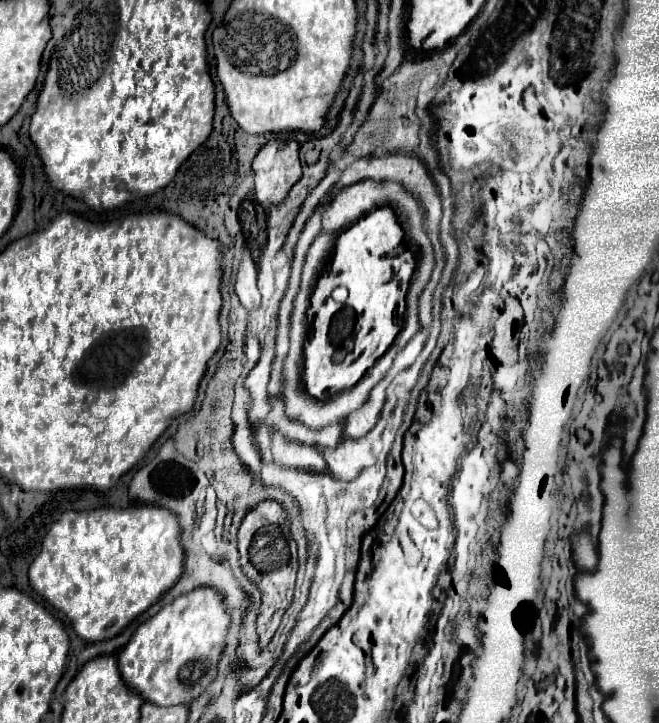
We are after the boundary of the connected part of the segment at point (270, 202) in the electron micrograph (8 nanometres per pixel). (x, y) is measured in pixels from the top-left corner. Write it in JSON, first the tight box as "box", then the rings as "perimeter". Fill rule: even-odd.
{"box":[252,142,302,212],"perimeter":[[[268,142],[252,162],[256,174],[256,202],[270,212],[274,204],[282,204],[290,188],[302,178],[296,142]]]}

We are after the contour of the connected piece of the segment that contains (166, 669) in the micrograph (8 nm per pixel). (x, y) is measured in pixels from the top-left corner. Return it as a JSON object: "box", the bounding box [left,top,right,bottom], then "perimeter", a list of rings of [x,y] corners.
{"box":[118,586,230,706],"perimeter":[[[210,586],[194,588],[178,596],[174,602],[164,606],[158,614],[136,628],[132,640],[118,656],[122,678],[148,702],[160,706],[190,704],[206,688],[206,674],[198,684],[188,686],[184,680],[180,680],[182,668],[190,662],[204,662],[208,666],[208,672],[214,672],[222,658],[228,630],[230,614],[224,608],[222,592],[214,592],[214,588]]]}

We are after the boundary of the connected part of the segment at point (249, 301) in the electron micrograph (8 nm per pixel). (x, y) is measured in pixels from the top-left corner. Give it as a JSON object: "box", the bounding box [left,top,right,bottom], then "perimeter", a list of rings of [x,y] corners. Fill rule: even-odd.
{"box":[236,250,260,312],"perimeter":[[[244,250],[242,254],[240,270],[236,276],[236,294],[240,298],[240,304],[248,312],[256,312],[260,308],[260,292],[256,286],[256,264],[248,250]]]}

